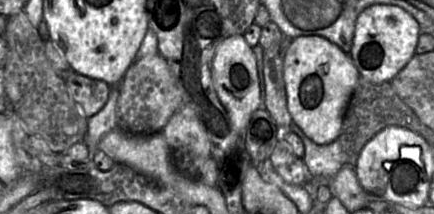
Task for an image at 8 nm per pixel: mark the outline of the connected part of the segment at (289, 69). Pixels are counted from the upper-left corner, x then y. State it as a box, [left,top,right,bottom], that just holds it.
[283,35,359,145]

